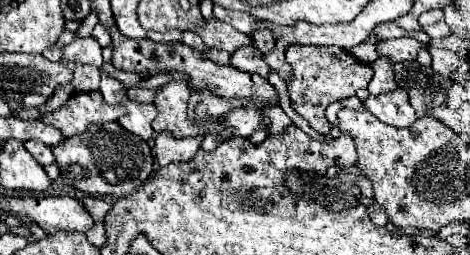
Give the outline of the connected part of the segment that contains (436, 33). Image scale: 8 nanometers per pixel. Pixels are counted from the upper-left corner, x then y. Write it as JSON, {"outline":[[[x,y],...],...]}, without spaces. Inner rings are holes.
{"outline":[[[439,21],[439,23],[431,25],[431,27],[427,27],[427,35],[431,39],[435,39],[435,37],[447,37],[447,35],[451,35],[451,29],[447,27],[445,21]]]}

